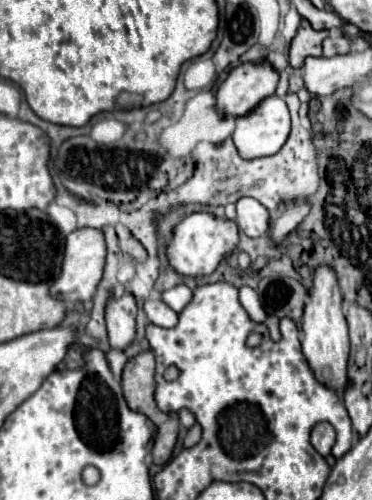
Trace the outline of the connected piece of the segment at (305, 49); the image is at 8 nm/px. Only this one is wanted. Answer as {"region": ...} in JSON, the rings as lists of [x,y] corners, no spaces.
{"region":[[[302,19],[298,33],[290,43],[290,65],[296,69],[296,67],[302,67],[308,55],[320,55],[322,49],[316,49],[316,47],[320,47],[322,39],[324,39],[324,31],[314,31],[308,25],[308,21]]]}

